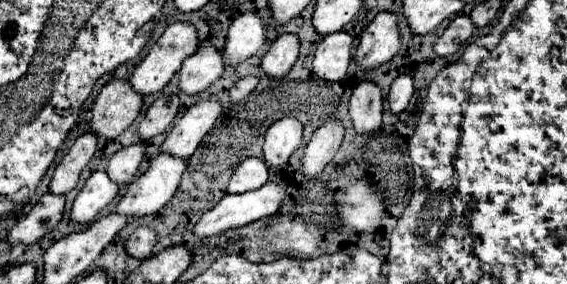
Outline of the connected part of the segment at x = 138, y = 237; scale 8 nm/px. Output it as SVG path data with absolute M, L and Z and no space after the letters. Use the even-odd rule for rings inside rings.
M139 227L133 231L133 235L127 239L125 243L125 249L127 249L127 255L133 257L133 259L147 259L153 251L153 245L155 245L155 237L157 233L149 227Z

